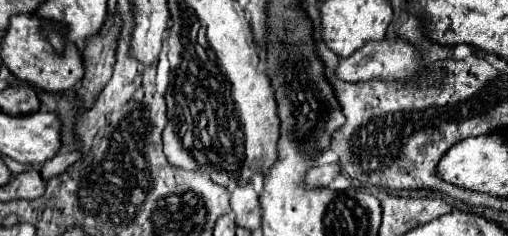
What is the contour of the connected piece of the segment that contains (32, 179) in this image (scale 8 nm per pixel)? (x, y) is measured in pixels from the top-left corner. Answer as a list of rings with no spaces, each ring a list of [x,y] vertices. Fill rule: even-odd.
[[[31,169],[21,175],[21,197],[27,195],[27,199],[37,199],[45,193],[45,181],[37,169]]]

